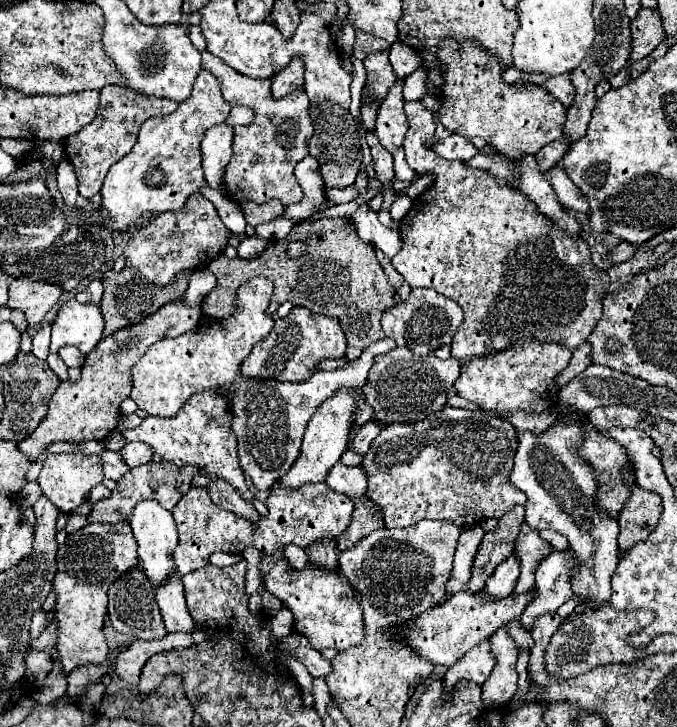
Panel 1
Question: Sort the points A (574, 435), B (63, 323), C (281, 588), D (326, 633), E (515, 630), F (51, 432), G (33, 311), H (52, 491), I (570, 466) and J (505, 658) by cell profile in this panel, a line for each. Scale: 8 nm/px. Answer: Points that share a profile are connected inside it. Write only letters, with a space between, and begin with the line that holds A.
A I
B
C D
E
F
G
H
J

